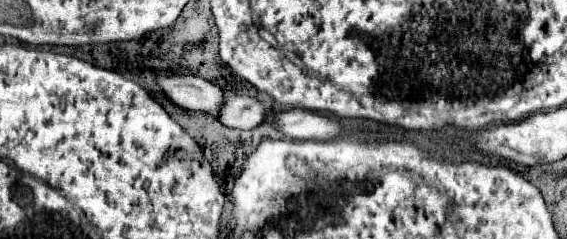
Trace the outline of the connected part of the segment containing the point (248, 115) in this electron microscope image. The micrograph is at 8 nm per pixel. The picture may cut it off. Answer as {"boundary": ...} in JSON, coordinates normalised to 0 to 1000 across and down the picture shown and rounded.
{"boundary":[[[399,389],[399,439],[388,464],[388,515],[409,540],[451,540],[469,506],[469,456],[448,406]]]}

